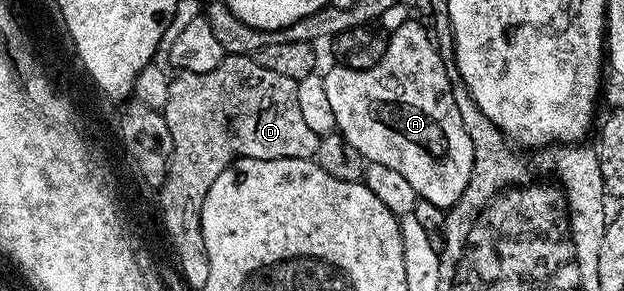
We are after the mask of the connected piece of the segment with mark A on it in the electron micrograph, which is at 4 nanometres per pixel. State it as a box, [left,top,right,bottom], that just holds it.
[323,22,473,211]

